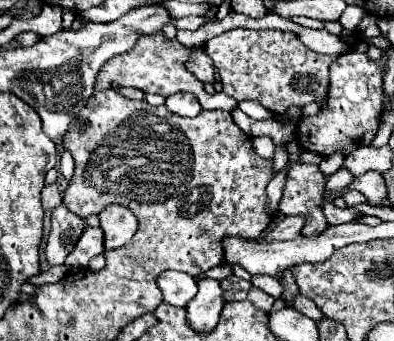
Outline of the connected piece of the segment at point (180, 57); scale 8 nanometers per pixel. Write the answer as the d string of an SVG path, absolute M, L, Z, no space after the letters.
M157 33L157 37L141 37L141 41L137 41L137 45L129 53L111 57L101 67L101 73L97 75L97 91L111 89L111 87L135 87L145 93L159 93L163 97L169 97L179 91L187 91L199 99L203 109L225 109L225 111L237 109L239 103L224 92L216 92L213 95L205 93L203 83L187 69L191 55L193 49L183 47L177 39L167 41L163 33Z

